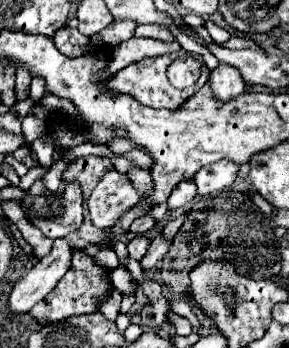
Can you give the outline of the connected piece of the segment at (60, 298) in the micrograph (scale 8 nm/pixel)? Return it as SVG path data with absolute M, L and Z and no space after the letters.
M75 248L73 258L71 258L71 268L63 276L63 280L55 286L53 292L49 292L49 296L45 296L45 300L41 300L41 304L33 306L29 314L39 324L51 324L51 322L65 320L65 318L71 318L71 316L93 314L93 312L99 312L101 304L105 304L111 290L113 290L113 284L111 284L109 270L95 264L95 260L91 256L87 256L83 250Z

